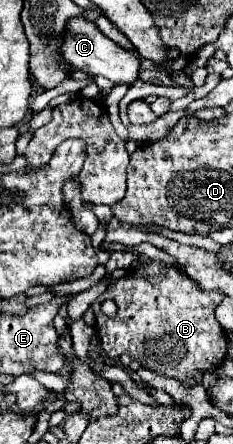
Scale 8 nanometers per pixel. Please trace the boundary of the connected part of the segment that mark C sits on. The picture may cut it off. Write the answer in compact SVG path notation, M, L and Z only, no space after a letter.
M70 17L66 21L66 33L62 37L62 59L72 69L82 69L88 75L102 75L112 83L126 83L126 85L138 79L140 69L138 55L118 47L112 39L104 37L104 33L100 33L100 29L96 29L92 21L84 17Z

